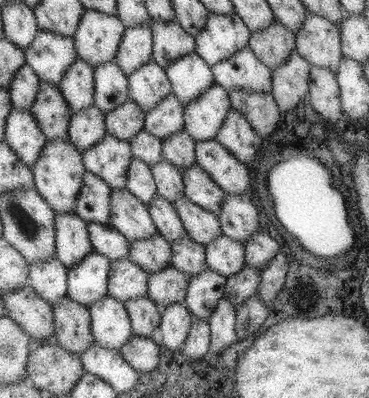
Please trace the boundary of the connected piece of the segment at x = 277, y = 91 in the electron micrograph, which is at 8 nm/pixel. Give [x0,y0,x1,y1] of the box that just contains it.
[272,50,311,113]

